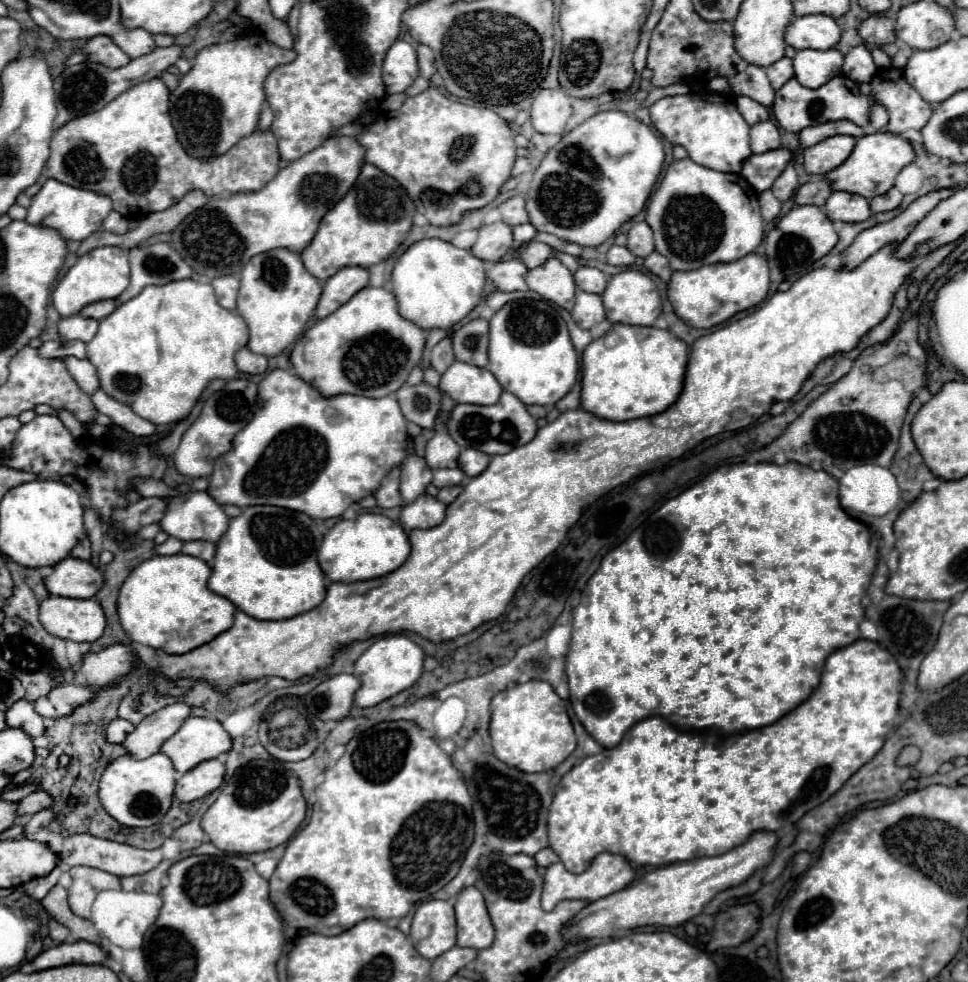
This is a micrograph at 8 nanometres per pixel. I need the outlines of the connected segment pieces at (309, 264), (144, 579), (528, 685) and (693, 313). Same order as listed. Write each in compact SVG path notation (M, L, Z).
M363 164L355 186L323 216L311 244L301 252L305 268L319 280L331 278L339 268L363 266L369 268L387 260L409 232L415 206L405 188L373 164Z
M187 554L143 560L127 576L117 598L119 620L127 636L137 644L161 648L167 654L185 654L225 632L233 624L235 604L207 588L209 576L211 568Z
M541 680L515 684L491 700L491 746L493 754L523 772L547 772L561 764L577 746L577 738L563 700Z
M747 254L741 260L729 264L711 264L701 266L689 272L673 272L667 298L675 314L693 328L713 328L723 324L737 312L749 310L761 304L769 292L769 266L767 260L759 254Z

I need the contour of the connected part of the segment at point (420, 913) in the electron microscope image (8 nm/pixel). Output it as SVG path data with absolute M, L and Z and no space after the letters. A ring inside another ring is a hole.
M449 900L421 902L411 924L411 942L427 960L455 946L455 910Z

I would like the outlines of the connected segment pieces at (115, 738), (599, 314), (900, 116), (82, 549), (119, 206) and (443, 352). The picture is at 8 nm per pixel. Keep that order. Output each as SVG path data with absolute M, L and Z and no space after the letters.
M115 718L109 726L107 726L107 740L111 744L121 744L125 740L125 736L133 730L135 726L123 718Z
M577 290L575 294L575 306L571 310L573 320L579 328L591 328L593 324L605 320L605 310L599 294L589 294L583 290Z
M882 68L879 71L882 73L875 74L871 87L874 88L875 100L881 102L889 114L888 131L903 134L905 130L921 130L927 124L933 106L927 104L921 94L905 82L901 70Z
M89 538L79 540L77 546L71 550L71 556L79 558L79 560L89 560L91 558L91 542L89 542Z
M153 78L149 82L141 82L129 88L127 92L117 96L113 102L109 102L105 108L79 116L67 122L63 128L59 128L51 138L51 156L45 168L41 170L39 180L31 188L27 188L25 194L29 198L35 196L49 178L55 178L63 184L109 196L113 200L113 210L123 214L125 218L141 218L151 212L167 210L169 206L179 202L189 190L197 190L197 188L203 190L207 196L261 190L277 172L279 172L279 150L277 150L277 142L271 130L253 132L251 136L235 144L227 154L219 158L211 158L209 162L187 156L171 124L169 90L161 82L161 78Z
M443 338L433 350L431 350L431 366L443 374L451 364L455 362L455 356L453 356L453 350L451 350L451 340L449 338Z

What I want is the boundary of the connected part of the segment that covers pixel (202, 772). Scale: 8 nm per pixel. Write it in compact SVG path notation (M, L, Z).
M205 760L177 780L175 796L181 802L193 802L205 794L217 790L225 776L225 764L221 760Z

